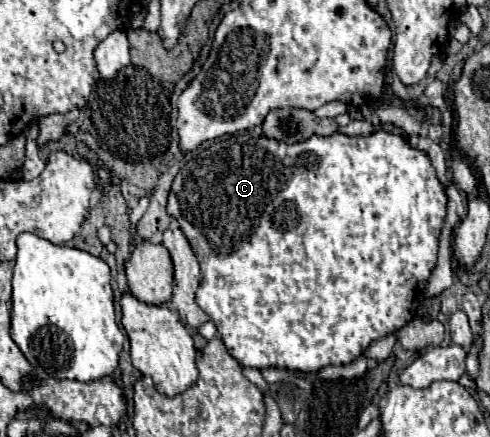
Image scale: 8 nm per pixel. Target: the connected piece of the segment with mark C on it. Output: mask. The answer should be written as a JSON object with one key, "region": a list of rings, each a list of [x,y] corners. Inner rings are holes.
{"region":[[[372,132],[370,136],[312,136],[298,144],[278,142],[266,136],[254,138],[248,134],[220,140],[202,150],[196,158],[176,174],[168,194],[168,214],[180,224],[180,230],[188,238],[198,262],[200,262],[200,288],[196,292],[198,306],[212,318],[218,328],[218,336],[226,344],[226,350],[244,368],[286,368],[298,372],[318,372],[328,364],[348,364],[364,354],[370,342],[398,332],[414,316],[424,300],[424,286],[430,272],[436,266],[438,236],[446,218],[446,194],[436,178],[436,172],[428,156],[414,150],[402,136],[388,132]]]}

